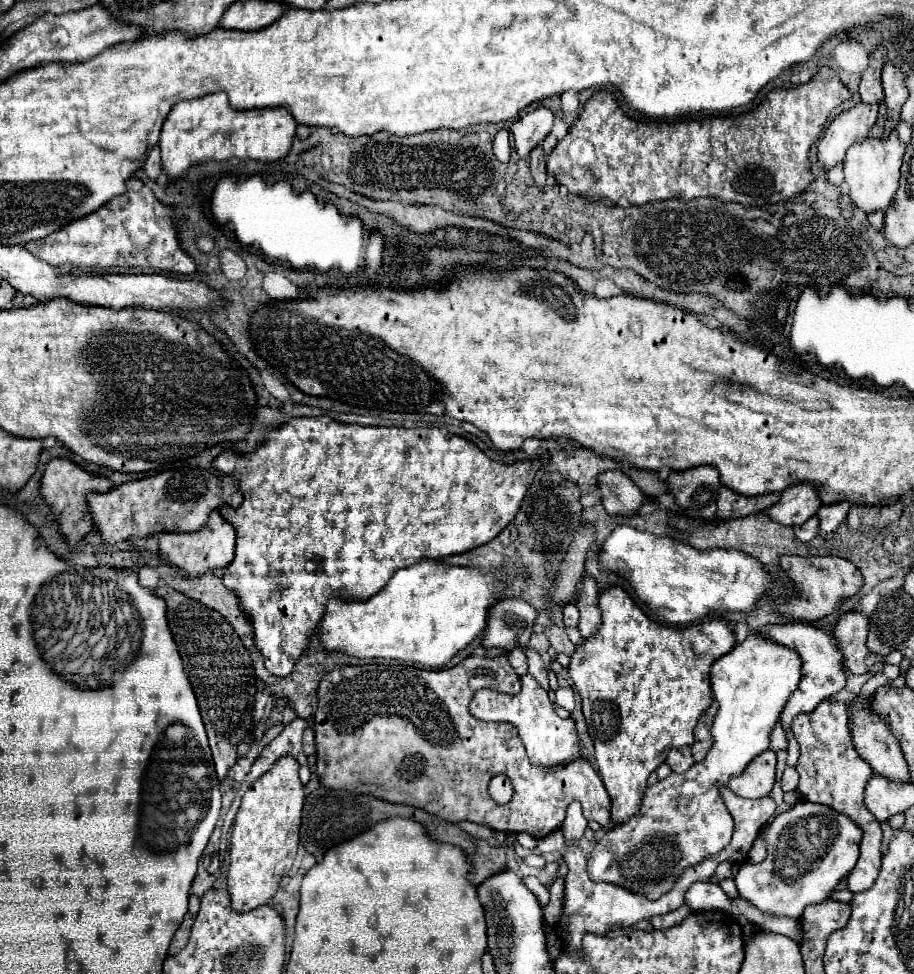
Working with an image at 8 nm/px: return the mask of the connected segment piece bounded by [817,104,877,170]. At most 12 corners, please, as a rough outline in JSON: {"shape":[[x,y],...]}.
{"shape":[[877,104],[837,116],[817,144],[825,170],[843,162],[877,120]]}

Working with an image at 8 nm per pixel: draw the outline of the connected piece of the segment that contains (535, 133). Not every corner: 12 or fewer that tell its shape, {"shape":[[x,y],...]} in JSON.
{"shape":[[537,108],[519,118],[511,132],[519,158],[545,140],[553,112]]}

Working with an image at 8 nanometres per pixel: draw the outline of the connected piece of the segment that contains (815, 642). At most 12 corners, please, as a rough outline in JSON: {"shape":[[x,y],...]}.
{"shape":[[805,622],[759,636],[795,650],[801,682],[781,712],[787,764],[799,744],[793,720],[845,686],[843,656],[827,630]]}

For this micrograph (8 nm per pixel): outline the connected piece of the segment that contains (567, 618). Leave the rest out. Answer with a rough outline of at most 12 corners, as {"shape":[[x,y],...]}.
{"shape":[[575,604],[563,608],[565,626],[577,626],[579,610]]}

